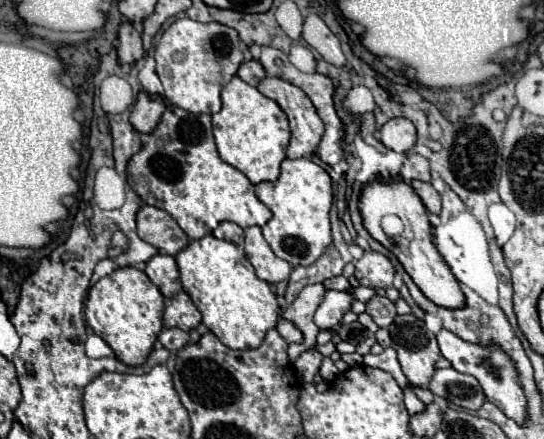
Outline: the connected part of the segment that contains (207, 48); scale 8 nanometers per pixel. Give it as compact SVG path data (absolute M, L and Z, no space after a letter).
M177 19L161 35L155 47L157 75L165 89L165 99L189 113L213 115L221 109L221 89L231 81L243 63L239 35L221 23L201 23L193 19Z

